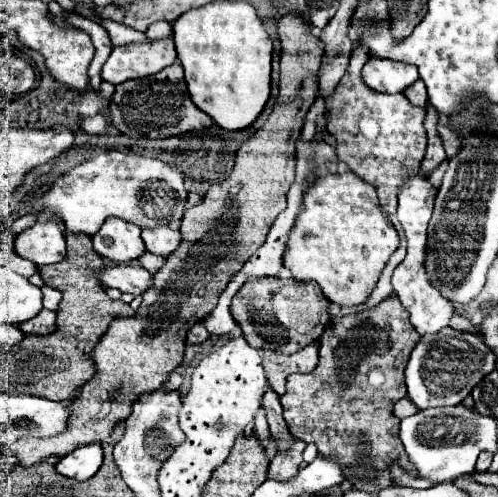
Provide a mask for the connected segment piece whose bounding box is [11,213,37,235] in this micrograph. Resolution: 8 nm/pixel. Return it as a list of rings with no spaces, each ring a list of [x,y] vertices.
[[[27,213],[27,215],[23,215],[23,217],[19,217],[15,223],[13,223],[13,233],[21,233],[23,229],[29,229],[31,225],[35,225],[37,223],[37,215],[33,215],[33,213]]]

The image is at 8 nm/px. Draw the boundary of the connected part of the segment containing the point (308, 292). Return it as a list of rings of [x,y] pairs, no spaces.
[[[279,277],[247,281],[231,305],[235,321],[241,325],[247,343],[255,349],[271,349],[281,355],[291,355],[311,343],[317,343],[323,331],[331,325],[327,309],[329,301],[315,283],[297,283],[295,279]]]

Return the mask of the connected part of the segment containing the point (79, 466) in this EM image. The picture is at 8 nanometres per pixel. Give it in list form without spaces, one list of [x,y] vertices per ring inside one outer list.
[[[89,443],[83,447],[77,447],[75,451],[67,453],[67,457],[61,457],[55,465],[55,469],[71,479],[87,481],[91,479],[103,463],[103,449],[99,443]]]

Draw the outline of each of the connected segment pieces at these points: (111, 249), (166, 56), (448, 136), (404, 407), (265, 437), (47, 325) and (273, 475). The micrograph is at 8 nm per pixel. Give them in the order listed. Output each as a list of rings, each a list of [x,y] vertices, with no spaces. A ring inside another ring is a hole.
[[[111,217],[103,223],[97,235],[93,235],[93,249],[115,265],[125,265],[145,253],[141,229],[125,223],[119,217]]]
[[[169,37],[159,41],[131,43],[113,49],[111,57],[103,65],[101,77],[117,85],[117,83],[125,83],[127,79],[155,75],[175,61],[177,61],[177,53],[173,39]]]
[[[438,123],[437,129],[439,131],[447,158],[453,158],[460,149],[458,134],[452,131],[447,124],[443,123]]]
[[[403,397],[401,401],[395,403],[395,417],[399,417],[399,419],[405,419],[409,415],[415,415],[417,411],[419,411],[419,407],[413,405],[413,401],[409,397]]]
[[[259,409],[257,415],[255,415],[255,437],[259,439],[259,443],[265,447],[271,439],[271,433],[269,433],[269,423],[267,423],[267,417],[265,417],[265,409]]]
[[[43,309],[35,319],[29,319],[27,323],[19,325],[19,329],[25,335],[49,335],[55,331],[55,313],[49,309]]]
[[[295,439],[293,447],[287,453],[283,453],[283,455],[277,453],[269,465],[269,479],[279,479],[279,481],[291,479],[299,471],[303,449],[305,449],[305,443]]]

